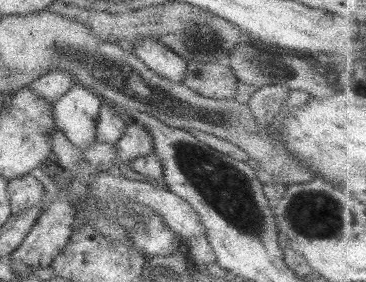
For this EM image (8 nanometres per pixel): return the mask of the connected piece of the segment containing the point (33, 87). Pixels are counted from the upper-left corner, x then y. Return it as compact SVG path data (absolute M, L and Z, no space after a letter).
M52 70L34 79L27 87L42 100L50 104L60 100L74 85L74 79L66 71Z

